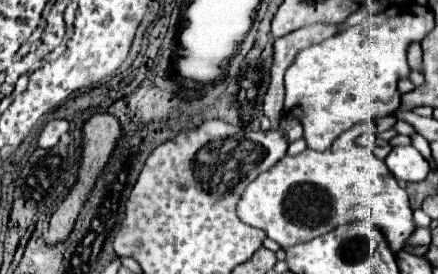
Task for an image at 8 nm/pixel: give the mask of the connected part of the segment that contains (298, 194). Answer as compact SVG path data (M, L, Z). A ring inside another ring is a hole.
M368 123L354 125L326 151L304 149L294 157L284 155L244 189L236 209L240 221L262 229L280 247L290 247L320 237L342 223L370 219L382 229L392 251L398 253L414 231L408 193L398 185L382 159L354 143L364 131L370 131Z

